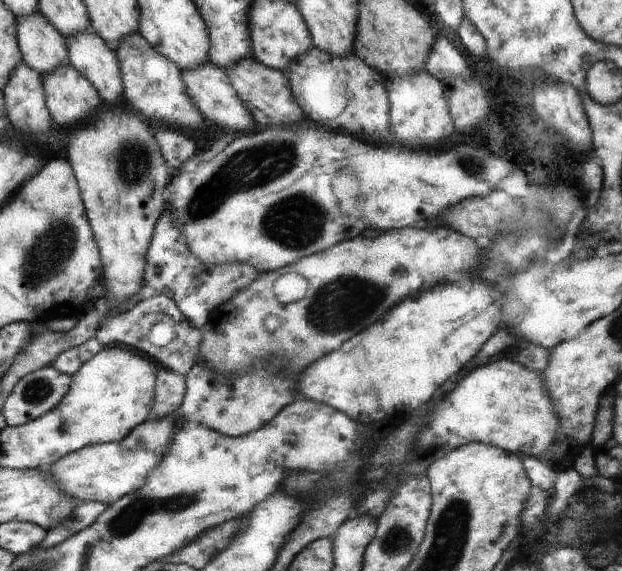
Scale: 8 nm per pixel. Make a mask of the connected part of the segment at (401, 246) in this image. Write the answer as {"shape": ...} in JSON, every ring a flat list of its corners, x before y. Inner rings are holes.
{"shape":[[429,222,422,226,424,228,390,229,390,232,384,232,374,240,355,236,325,251,305,256,292,266,286,266,277,271,262,272,263,275,256,283,245,288,244,291,238,291,232,299,222,303,209,316,209,321,203,324,203,339,196,362,211,369,220,368,224,364,224,370,228,372,234,373,234,370,240,368,247,373,254,366,256,358,262,358,266,354,268,356,276,354,276,356,288,356,292,360,290,368,296,370,296,374,300,374,304,366,308,366,310,362,314,362,316,358,332,350,338,350,354,334,368,328,374,320,378,320,398,302,402,302,404,298,408,298,410,294,422,288,428,288,436,282,448,282,448,280,460,282,473,279,476,274,479,279,491,279,486,278,486,270,482,270,485,251,477,244,477,241,446,225,440,226,435,222],[288,271,301,274,308,281,309,289,302,300,284,304,278,302,275,297,273,284,279,276],[270,317,281,320,279,328,272,332,268,332,265,325,265,320]]}

